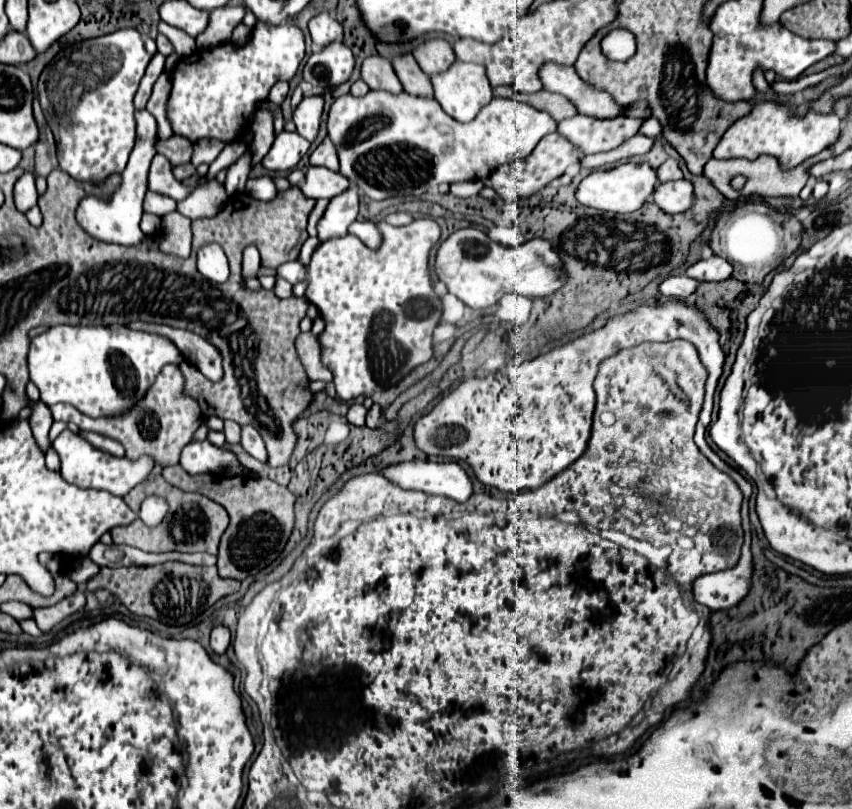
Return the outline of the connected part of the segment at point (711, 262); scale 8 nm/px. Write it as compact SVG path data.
M714 255L710 259L702 259L690 265L686 269L686 275L696 281L716 281L718 283L718 281L726 281L728 277L732 277L732 265L726 259Z

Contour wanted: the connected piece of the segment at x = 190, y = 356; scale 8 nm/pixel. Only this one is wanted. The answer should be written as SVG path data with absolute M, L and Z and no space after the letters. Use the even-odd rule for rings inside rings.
M132 323L132 329L138 331L146 331L146 333L156 333L156 335L164 335L168 337L182 353L182 357L194 365L194 361L210 361L210 359L222 359L220 353L216 351L214 345L210 345L206 339L202 339L200 335L194 335L190 331L184 329L174 329L168 325L154 325L154 323Z

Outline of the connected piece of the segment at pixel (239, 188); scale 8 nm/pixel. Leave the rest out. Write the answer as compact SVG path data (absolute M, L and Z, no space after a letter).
M248 151L246 155L242 155L242 157L228 169L226 183L224 183L224 189L226 189L228 197L246 191L248 173L250 173L250 151Z

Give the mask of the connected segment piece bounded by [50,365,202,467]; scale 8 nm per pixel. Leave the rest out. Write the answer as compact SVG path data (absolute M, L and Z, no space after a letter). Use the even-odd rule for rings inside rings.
M176 365L164 367L162 373L158 375L156 383L148 391L148 395L142 401L138 401L136 407L126 415L112 417L112 419L100 417L98 421L92 421L90 417L78 413L72 405L64 405L64 403L52 405L50 411L52 411L54 421L74 423L80 427L80 431L94 431L94 433L100 433L100 435L120 441L124 445L130 461L136 461L136 459L148 455L154 459L154 465L160 465L160 467L170 467L170 465L178 463L182 447L188 441L192 441L196 429L202 423L198 403L184 395L184 379Z

